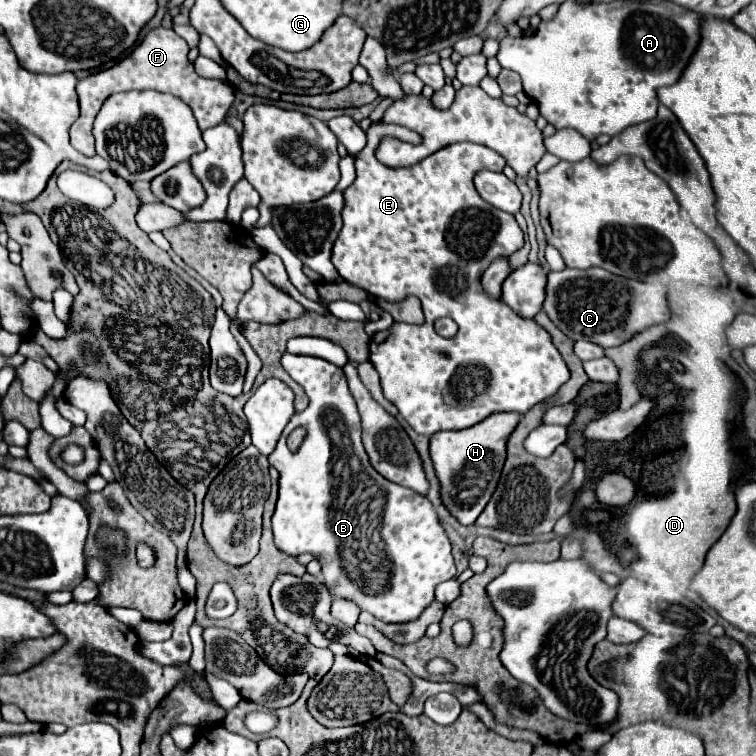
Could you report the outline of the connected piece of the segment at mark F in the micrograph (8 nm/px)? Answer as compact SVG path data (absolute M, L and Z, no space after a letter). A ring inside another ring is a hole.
M155 28L151 30L145 40L119 64L115 64L109 70L101 70L97 74L91 74L77 84L77 94L79 94L79 106L81 106L81 116L79 120L71 126L71 144L75 150L79 150L85 156L95 156L95 144L93 144L93 122L95 116L99 114L99 108L103 102L117 92L125 90L157 90L157 92L167 92L177 98L181 98L195 114L195 120L201 130L207 130L211 126L217 126L223 122L229 106L235 100L235 90L229 82L223 80L209 80L203 78L195 72L193 64L187 58L189 46L187 42L175 34L175 30L167 28Z

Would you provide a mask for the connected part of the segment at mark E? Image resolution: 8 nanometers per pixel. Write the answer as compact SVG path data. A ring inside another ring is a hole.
M383 120L379 122L373 122L369 126L369 130L365 132L367 134L367 146L353 156L355 160L355 168L357 168L357 178L355 182L345 190L345 206L343 206L343 228L333 244L333 256L331 256L331 262L333 266L337 268L339 276L355 286L363 286L365 292L370 293L374 297L382 298L391 303L396 303L404 300L406 297L413 295L421 300L423 304L423 314L425 314L425 322L423 324L393 324L389 330L381 330L377 332L375 336L371 336L371 344L369 344L369 362L375 366L375 370L379 372L379 378L381 378L381 388L383 388L383 394L389 402L393 402L399 410L399 414L409 422L409 426L417 432L417 434L423 434L423 436L431 436L439 430L463 430L463 428L471 428L475 424L479 424L481 420L485 420L487 416L495 414L495 412L519 412L519 414L525 414L531 406L539 404L541 400L549 398L551 394L555 394L559 390L561 384L567 382L569 378L569 370L561 358L561 354L557 352L557 348L553 346L549 334L535 322L535 320L523 320L519 318L507 304L503 304L501 300L491 300L483 288L481 288L481 274L483 270L487 268L487 264L491 264L493 260L497 260L499 256L511 256L513 252L517 252L521 246L523 246L523 232L517 224L517 220L509 214L509 212L503 212L503 210L497 210L495 206L487 204L481 200L481 196L477 194L475 186L473 186L473 176L479 172L479 170L503 170L505 166L505 160L503 156L499 156L495 150L489 150L485 146L479 146L479 144L471 144L471 142L461 142L461 144L451 144L451 146L445 146L443 150L437 150L435 154L427 156L423 162L411 166L411 168L387 168L383 166L377 158L375 158L375 148L379 144L379 140L383 136L391 136L403 140L405 142L420 143L422 138L416 132L403 128L399 124L383 124ZM441 316L451 316L457 326L459 326L459 332L457 336L453 338L443 338L435 332L433 328L433 322Z

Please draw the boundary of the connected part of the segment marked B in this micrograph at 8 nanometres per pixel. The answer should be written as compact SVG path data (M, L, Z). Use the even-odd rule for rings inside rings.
M289 352L283 354L281 364L287 374L303 386L309 396L309 406L303 412L293 414L277 448L269 454L269 464L279 472L279 500L273 514L277 548L291 556L311 552L321 564L327 590L333 598L349 600L383 622L401 624L417 620L435 600L435 586L455 578L451 542L445 536L431 502L413 490L385 480L373 470L361 444L359 412L339 366L315 356L295 356ZM299 426L307 430L307 436L299 450L291 452L285 440Z

